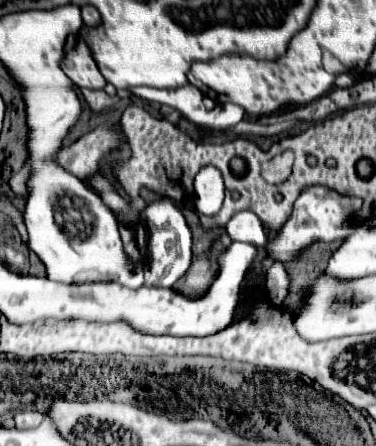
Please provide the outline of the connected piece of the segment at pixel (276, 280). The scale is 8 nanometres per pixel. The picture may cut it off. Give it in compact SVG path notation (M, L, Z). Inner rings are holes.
M274 261L265 276L265 287L270 299L276 305L281 305L288 295L290 279L285 271L283 263Z

